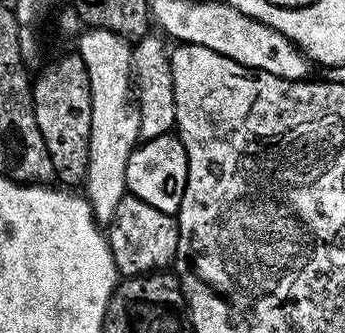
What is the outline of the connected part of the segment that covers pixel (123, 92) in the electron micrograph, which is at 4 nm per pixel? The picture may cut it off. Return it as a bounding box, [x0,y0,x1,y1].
[77,28,140,223]

